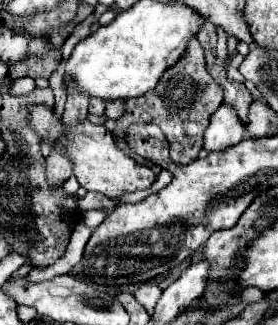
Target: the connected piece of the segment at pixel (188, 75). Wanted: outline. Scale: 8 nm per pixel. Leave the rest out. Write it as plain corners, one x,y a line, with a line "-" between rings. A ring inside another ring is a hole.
197,39
189,41
189,47
181,61
167,69
159,85
137,97
125,101
125,113
117,119
117,125
113,129
113,137
119,143
119,137
123,137
123,129
127,129
133,123
155,123
165,133
169,147
171,147
171,159
175,163
191,163
199,157
199,151
203,147
203,131
209,123
209,117
221,107
223,93
221,87
211,79
211,75
205,69
205,55

